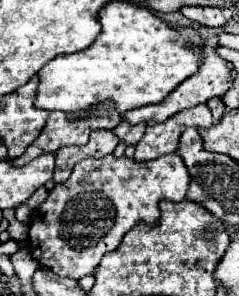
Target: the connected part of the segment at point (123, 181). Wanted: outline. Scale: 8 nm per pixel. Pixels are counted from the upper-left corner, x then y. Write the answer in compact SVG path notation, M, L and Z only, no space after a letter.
M177 153L163 155L159 159L151 159L145 163L137 163L135 159L115 157L115 155L105 155L101 159L83 159L81 163L75 165L71 177L55 185L53 191L49 191L49 197L39 205L37 215L31 217L31 227L29 227L29 241L27 247L31 249L31 255L37 259L41 267L47 267L55 271L61 277L73 277L79 279L83 275L89 275L101 261L101 257L107 251L113 251L123 235L137 223L145 221L155 225L159 219L159 201L169 199L169 201L183 201L187 187L189 187L189 173L183 163L183 159Z

